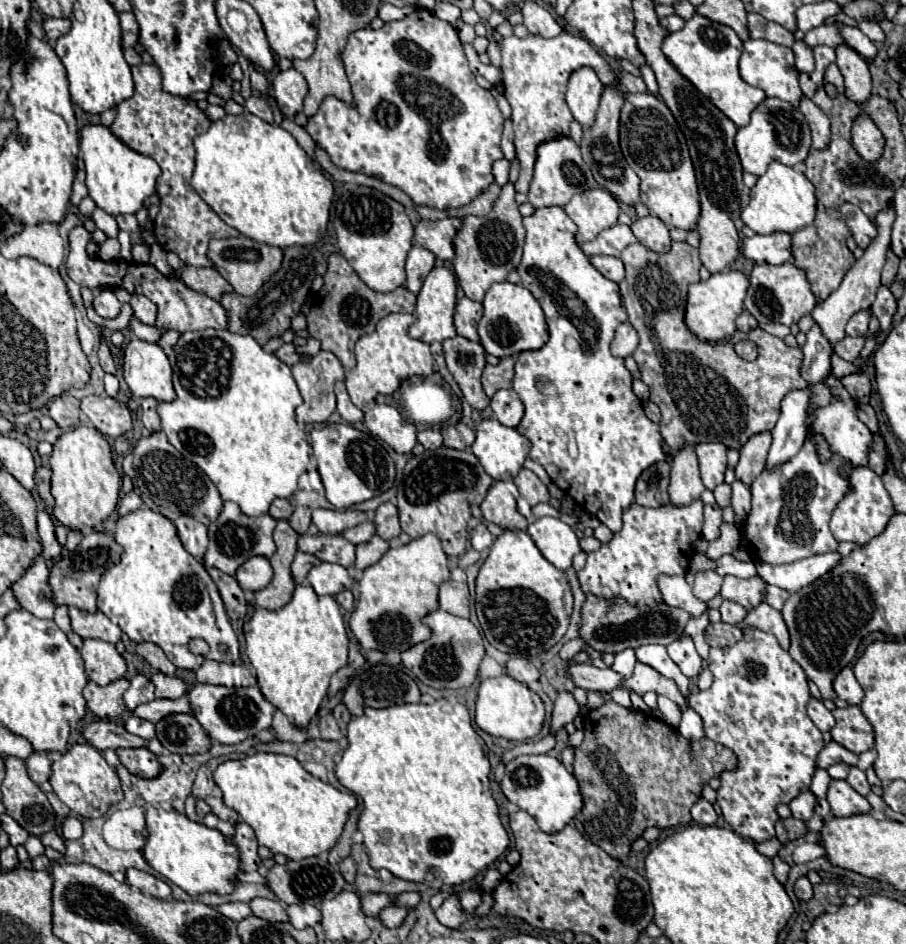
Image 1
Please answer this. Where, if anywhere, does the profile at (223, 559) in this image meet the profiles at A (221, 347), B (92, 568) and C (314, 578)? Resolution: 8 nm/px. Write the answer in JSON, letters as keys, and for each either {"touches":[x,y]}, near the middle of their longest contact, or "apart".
{"A":{"touches":[242,511]},"B":"apart","C":"apart"}

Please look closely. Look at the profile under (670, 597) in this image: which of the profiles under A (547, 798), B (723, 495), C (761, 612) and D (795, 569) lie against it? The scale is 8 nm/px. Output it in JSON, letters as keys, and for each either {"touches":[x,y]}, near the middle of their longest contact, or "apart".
{"A":"apart","B":"apart","C":"apart","D":"apart"}

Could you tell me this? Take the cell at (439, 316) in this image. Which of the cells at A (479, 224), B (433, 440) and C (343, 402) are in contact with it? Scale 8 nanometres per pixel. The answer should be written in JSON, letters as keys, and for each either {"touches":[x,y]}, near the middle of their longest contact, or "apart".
{"A":{"touches":[456,278]},"B":"apart","C":"apart"}

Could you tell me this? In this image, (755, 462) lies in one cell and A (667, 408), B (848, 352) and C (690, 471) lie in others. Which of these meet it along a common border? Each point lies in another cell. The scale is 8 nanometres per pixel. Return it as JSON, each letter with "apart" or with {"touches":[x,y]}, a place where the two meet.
{"A":{"touches":[754,435]},"B":"apart","C":"apart"}

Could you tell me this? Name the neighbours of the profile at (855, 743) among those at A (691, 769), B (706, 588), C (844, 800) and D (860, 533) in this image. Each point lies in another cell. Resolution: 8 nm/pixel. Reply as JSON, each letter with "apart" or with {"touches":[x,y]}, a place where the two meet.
{"A":"apart","B":"apart","C":"apart","D":"apart"}

